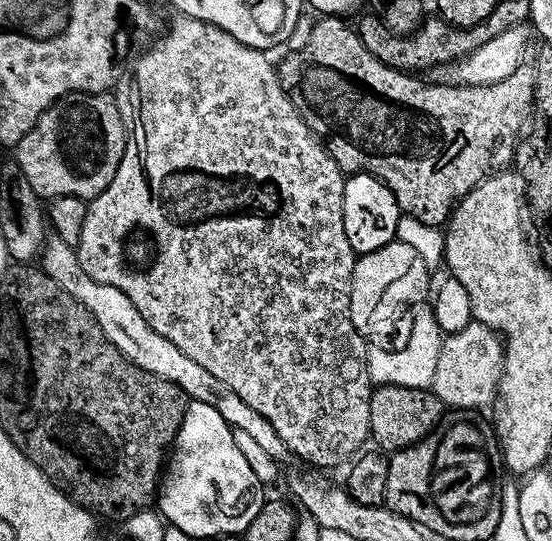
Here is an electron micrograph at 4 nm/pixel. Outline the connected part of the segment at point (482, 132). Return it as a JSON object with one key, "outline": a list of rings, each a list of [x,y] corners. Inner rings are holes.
{"outline":[[[322,17],[318,20],[320,20],[319,23],[315,22],[313,24],[311,29],[311,37],[307,39],[307,44],[302,49],[296,49],[295,51],[287,50],[285,52],[285,56],[282,59],[282,63],[279,62],[277,64],[278,76],[280,77],[280,81],[282,82],[283,89],[286,90],[286,92],[288,93],[288,97],[291,99],[292,102],[294,102],[294,104],[296,105],[296,109],[304,117],[304,121],[306,122],[306,124],[308,124],[309,127],[313,129],[314,134],[317,135],[323,143],[325,143],[326,148],[328,149],[328,153],[336,161],[336,165],[339,169],[342,170],[343,173],[361,173],[363,175],[371,175],[372,177],[376,177],[381,181],[381,183],[383,183],[384,185],[388,185],[388,189],[396,197],[399,212],[401,212],[403,216],[410,216],[412,218],[415,218],[416,221],[423,222],[424,225],[441,228],[443,224],[445,224],[447,220],[449,220],[454,208],[457,207],[459,201],[461,201],[461,199],[463,199],[464,196],[466,196],[466,194],[469,193],[470,190],[472,190],[472,188],[479,187],[479,185],[486,179],[490,178],[491,175],[511,166],[512,160],[515,158],[515,150],[520,143],[518,142],[518,134],[521,133],[522,126],[524,126],[525,123],[529,121],[530,115],[532,119],[532,112],[535,110],[536,107],[536,84],[534,82],[533,62],[522,62],[522,64],[520,64],[518,68],[515,69],[511,75],[509,75],[509,77],[504,77],[504,81],[496,81],[492,85],[472,85],[471,87],[460,87],[442,81],[439,82],[440,85],[439,87],[437,87],[437,85],[434,83],[425,83],[424,80],[418,79],[422,77],[415,77],[413,74],[400,71],[396,67],[389,67],[387,63],[385,63],[384,61],[380,61],[370,52],[368,48],[366,48],[366,46],[364,45],[364,41],[361,39],[361,37],[359,37],[357,30],[355,30],[355,28],[351,26],[351,24],[349,27],[349,25],[345,23],[345,21],[347,21],[345,18]]]}

